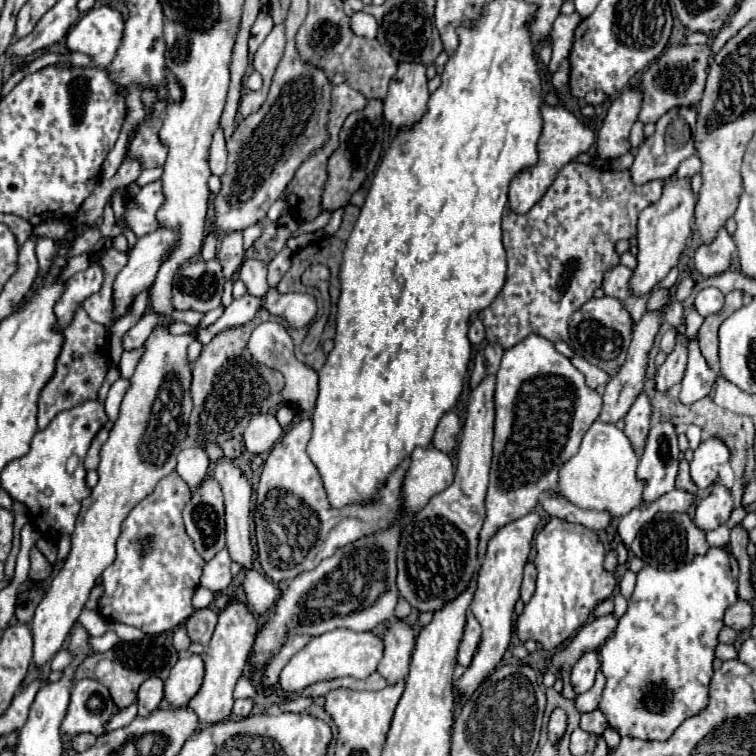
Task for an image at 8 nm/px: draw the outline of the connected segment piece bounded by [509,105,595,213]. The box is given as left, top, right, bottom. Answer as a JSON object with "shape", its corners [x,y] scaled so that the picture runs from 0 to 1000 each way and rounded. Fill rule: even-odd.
{"shape":[[[718,139],[716,142],[716,155],[718,155],[718,176],[713,181],[713,192],[710,192],[710,200],[713,200],[713,213],[705,218],[705,221],[697,221],[692,226],[687,226],[681,231],[681,237],[676,239],[676,247],[673,247],[673,274],[681,279],[681,282],[697,282],[716,261],[718,255],[724,253],[724,247],[731,242],[737,226],[758,213],[763,205],[779,200],[779,194],[784,192],[787,187],[787,179],[784,173],[771,165],[753,144],[747,144],[745,139]]]}

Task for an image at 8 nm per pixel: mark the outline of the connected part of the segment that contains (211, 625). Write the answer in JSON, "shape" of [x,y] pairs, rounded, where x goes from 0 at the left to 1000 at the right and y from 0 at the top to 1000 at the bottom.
{"shape":[[[276,803],[258,808],[258,811],[242,824],[242,829],[247,832],[250,845],[266,851],[269,856],[276,851],[282,835],[284,835],[284,827],[287,827],[287,808],[276,806]]]}

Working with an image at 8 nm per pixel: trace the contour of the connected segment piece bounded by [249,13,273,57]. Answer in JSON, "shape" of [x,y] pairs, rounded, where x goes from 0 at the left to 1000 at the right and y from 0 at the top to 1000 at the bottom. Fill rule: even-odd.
{"shape":[[[343,17],[335,38],[332,38],[332,49],[329,49],[329,73],[335,75],[337,67],[343,65],[343,60],[351,54],[351,49],[356,46],[356,41],[361,38],[361,28],[358,20],[353,17]]]}

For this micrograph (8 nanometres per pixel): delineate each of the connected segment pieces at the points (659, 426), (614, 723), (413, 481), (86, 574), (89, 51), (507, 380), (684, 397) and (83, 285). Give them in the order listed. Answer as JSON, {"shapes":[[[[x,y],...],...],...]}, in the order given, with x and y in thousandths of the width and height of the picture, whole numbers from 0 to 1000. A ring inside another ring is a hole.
{"shapes":[[[[872,554],[864,560],[848,610],[845,634],[856,634],[851,663],[861,665],[890,647],[898,618],[898,591],[896,570],[885,554]]],[[[938,726],[935,737],[919,737],[911,747],[893,755],[869,755],[851,750],[843,758],[843,774],[832,792],[832,806],[819,819],[813,837],[792,858],[795,888],[803,898],[792,940],[803,948],[808,964],[821,975],[843,975],[856,980],[882,980],[893,964],[911,948],[933,940],[938,930],[938,901],[943,893],[943,872],[948,840],[956,832],[959,806],[975,790],[978,747],[964,726]]],[[[549,594],[544,618],[533,636],[533,663],[538,679],[552,679],[565,663],[583,652],[599,636],[599,612],[594,602],[567,594]]],[[[221,430],[205,433],[192,451],[192,467],[173,499],[171,517],[163,525],[157,554],[134,591],[134,610],[128,618],[131,639],[110,663],[102,681],[102,694],[94,708],[94,731],[67,769],[67,776],[49,800],[41,821],[44,874],[49,882],[62,877],[83,856],[83,848],[126,776],[126,766],[152,742],[152,716],[171,676],[189,657],[202,652],[216,631],[231,623],[231,607],[242,591],[247,557],[255,541],[250,520],[253,485],[245,478],[247,456],[253,451],[255,443],[221,440]]],[[[123,9],[91,41],[89,65],[112,70],[123,86],[139,91],[152,75],[163,46],[163,20],[147,9]]],[[[697,443],[689,454],[671,462],[657,491],[655,512],[655,583],[652,612],[647,628],[647,644],[642,657],[642,692],[634,705],[634,737],[642,737],[647,713],[671,692],[697,681],[713,665],[713,657],[731,647],[739,636],[739,620],[763,599],[774,570],[790,557],[798,538],[798,528],[790,517],[774,509],[774,499],[758,480],[745,472],[734,456],[716,443]]],[[[919,448],[911,454],[911,480],[906,488],[906,499],[901,504],[901,533],[919,533],[930,525],[938,525],[943,509],[948,507],[951,496],[935,483],[933,472],[925,464],[925,456]]],[[[120,348],[118,356],[97,364],[89,372],[86,388],[81,393],[81,398],[73,403],[73,417],[78,422],[78,433],[86,435],[99,414],[99,409],[120,390],[128,388],[134,382],[136,374],[136,358],[131,353],[131,348]]]]}

